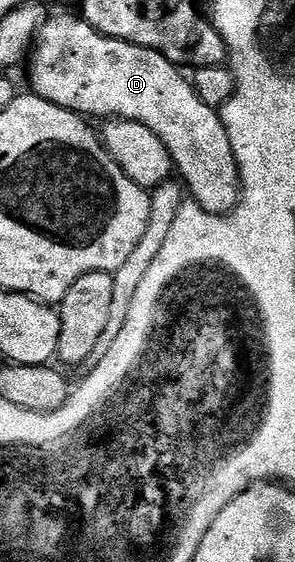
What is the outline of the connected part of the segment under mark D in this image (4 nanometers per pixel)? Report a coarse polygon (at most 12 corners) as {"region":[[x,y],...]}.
{"region":[[44,19],[30,91],[165,142],[190,199],[239,203],[222,115],[157,50]]}

